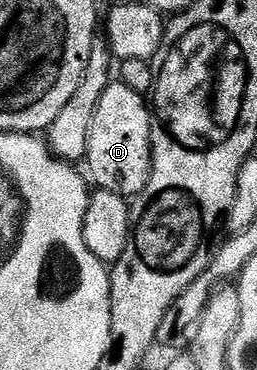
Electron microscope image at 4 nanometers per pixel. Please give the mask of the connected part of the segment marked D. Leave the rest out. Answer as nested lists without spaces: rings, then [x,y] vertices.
[[[113,81],[105,93],[101,93],[97,113],[93,113],[93,125],[89,125],[89,145],[85,160],[90,182],[98,190],[134,197],[141,193],[141,189],[145,189],[151,176],[152,122],[148,100],[125,84]]]

